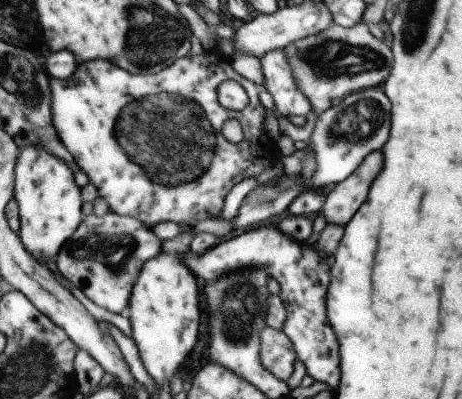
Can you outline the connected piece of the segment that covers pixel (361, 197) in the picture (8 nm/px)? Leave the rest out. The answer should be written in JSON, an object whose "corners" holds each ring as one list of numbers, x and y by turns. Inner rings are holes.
{"corners":[[382,151,369,153,356,171,341,181,328,193,321,209,327,223,346,225,355,213,364,205,370,195,370,187,374,177,382,169]]}

